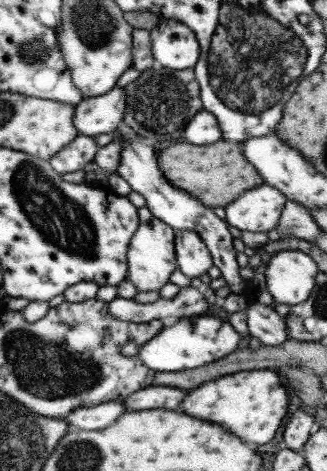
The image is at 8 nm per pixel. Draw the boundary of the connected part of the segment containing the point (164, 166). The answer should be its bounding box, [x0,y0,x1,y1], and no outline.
[156,140,263,209]

